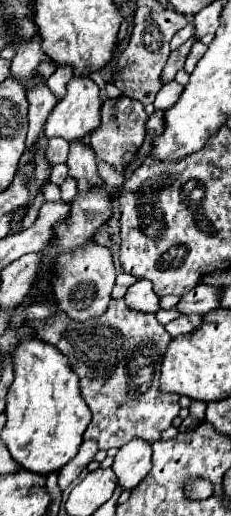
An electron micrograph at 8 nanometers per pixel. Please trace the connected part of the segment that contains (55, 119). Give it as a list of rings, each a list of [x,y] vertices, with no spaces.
[[[73,77],[67,85],[67,95],[55,105],[47,119],[47,139],[61,137],[65,141],[83,141],[101,123],[99,87],[91,77]]]

